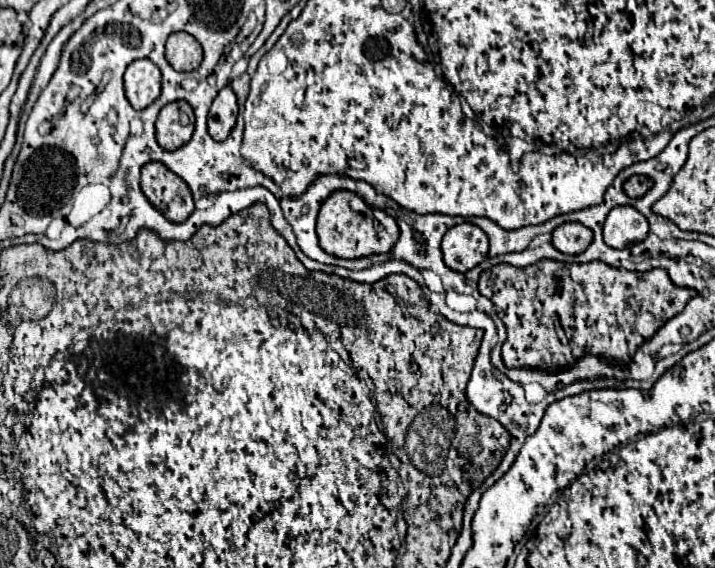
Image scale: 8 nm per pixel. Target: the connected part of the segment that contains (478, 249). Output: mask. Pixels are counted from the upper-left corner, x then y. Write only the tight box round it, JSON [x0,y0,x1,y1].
[442,222,488,272]

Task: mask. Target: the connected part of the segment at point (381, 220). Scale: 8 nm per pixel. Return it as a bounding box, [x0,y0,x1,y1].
[316,190,400,258]

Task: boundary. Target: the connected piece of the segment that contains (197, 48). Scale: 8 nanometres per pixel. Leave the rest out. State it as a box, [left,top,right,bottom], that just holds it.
[166,32,202,72]

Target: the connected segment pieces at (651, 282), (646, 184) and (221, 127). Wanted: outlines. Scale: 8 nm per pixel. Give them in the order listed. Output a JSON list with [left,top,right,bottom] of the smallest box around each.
[[478,260,698,372],[624,176,652,198],[208,86,238,142]]

